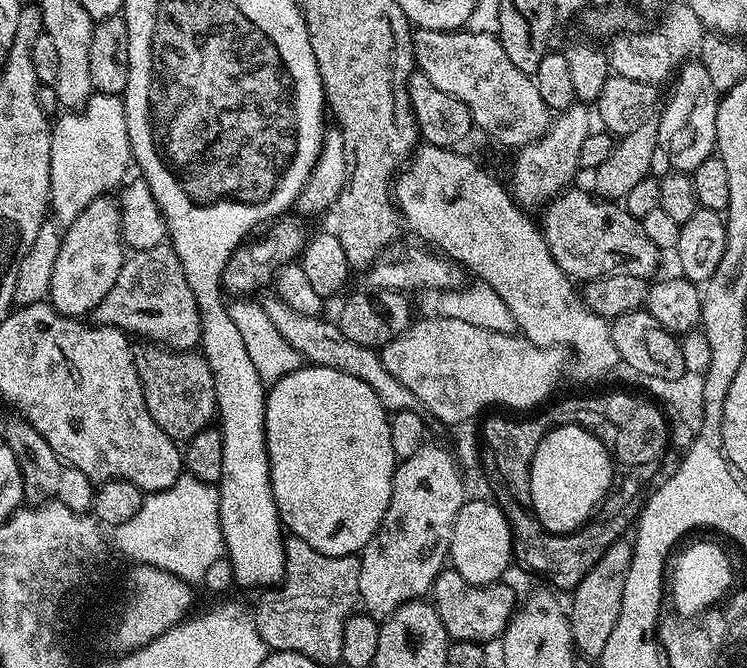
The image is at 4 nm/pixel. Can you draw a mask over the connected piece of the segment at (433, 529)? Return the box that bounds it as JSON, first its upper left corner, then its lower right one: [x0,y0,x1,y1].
[356,442,466,622]

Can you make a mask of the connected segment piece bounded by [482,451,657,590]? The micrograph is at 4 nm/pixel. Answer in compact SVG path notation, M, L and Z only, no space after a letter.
M492 452L483 453L482 467L488 477L488 487L494 497L494 503L502 510L502 514L510 526L515 563L517 565L525 564L530 571L537 572L540 576L549 576L558 587L572 590L580 580L586 578L586 574L598 562L598 558L602 558L602 554L609 550L614 542L623 540L629 535L630 529L637 523L646 503L646 493L649 491L648 483L655 478L657 465L655 463L639 464L637 468L631 469L627 473L628 480L621 482L620 489L618 489L618 484L615 491L601 503L598 511L587 524L577 528L574 532L563 534L547 532L535 515L525 505L516 501L514 494L510 494L510 490L502 478L502 470L498 470L498 462L494 462Z

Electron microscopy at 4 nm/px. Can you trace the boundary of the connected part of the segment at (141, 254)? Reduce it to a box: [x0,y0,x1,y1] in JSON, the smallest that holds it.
[90,243,200,350]

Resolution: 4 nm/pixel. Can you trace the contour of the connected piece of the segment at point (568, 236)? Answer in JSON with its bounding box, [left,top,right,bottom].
[540,187,662,282]

